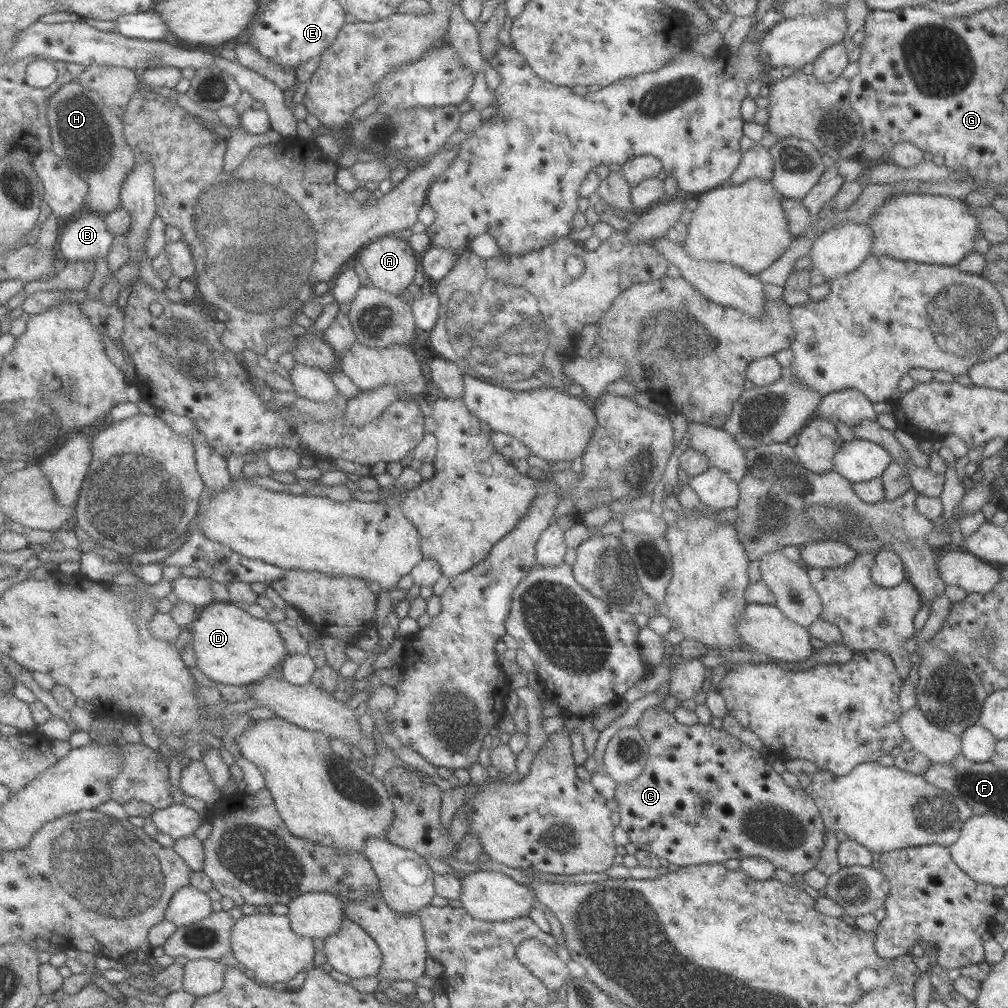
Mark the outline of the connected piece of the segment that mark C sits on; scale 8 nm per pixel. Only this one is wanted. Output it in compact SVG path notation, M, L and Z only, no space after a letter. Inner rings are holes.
M653 705L646 708L636 723L636 730L640 732L648 743L648 762L640 776L631 782L616 783L616 791L613 800L617 803L616 812L618 813L619 824L627 833L629 842L636 849L652 852L657 858L665 858L667 862L678 867L701 865L701 864L721 864L729 858L741 859L743 857L761 857L765 858L775 866L781 868L791 875L807 872L814 869L817 865L821 849L824 845L827 829L822 823L819 811L815 806L814 800L801 788L795 788L785 784L781 775L777 774L761 756L760 752L750 748L746 743L741 742L727 734L723 729L715 730L710 724L693 724L693 726L683 726L673 718L670 712L667 712L662 705Z

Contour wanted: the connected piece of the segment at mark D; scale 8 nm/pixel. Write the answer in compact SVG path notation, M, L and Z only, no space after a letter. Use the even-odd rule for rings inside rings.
M213 602L209 607L202 608L190 631L198 669L208 679L224 685L258 683L271 670L283 667L289 656L286 641L275 624L267 618L255 618L235 604Z

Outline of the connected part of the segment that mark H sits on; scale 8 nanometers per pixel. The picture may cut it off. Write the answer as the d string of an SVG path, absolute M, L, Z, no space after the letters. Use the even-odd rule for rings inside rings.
M73 80L49 97L47 119L51 127L52 150L89 186L86 198L89 209L107 214L122 204L125 180L138 162L133 148L125 138L123 119L103 100L98 90Z

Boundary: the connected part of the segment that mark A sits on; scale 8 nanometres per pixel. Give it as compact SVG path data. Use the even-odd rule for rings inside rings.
M383 235L378 239L361 252L360 263L373 286L400 295L421 269L420 256L401 235Z

